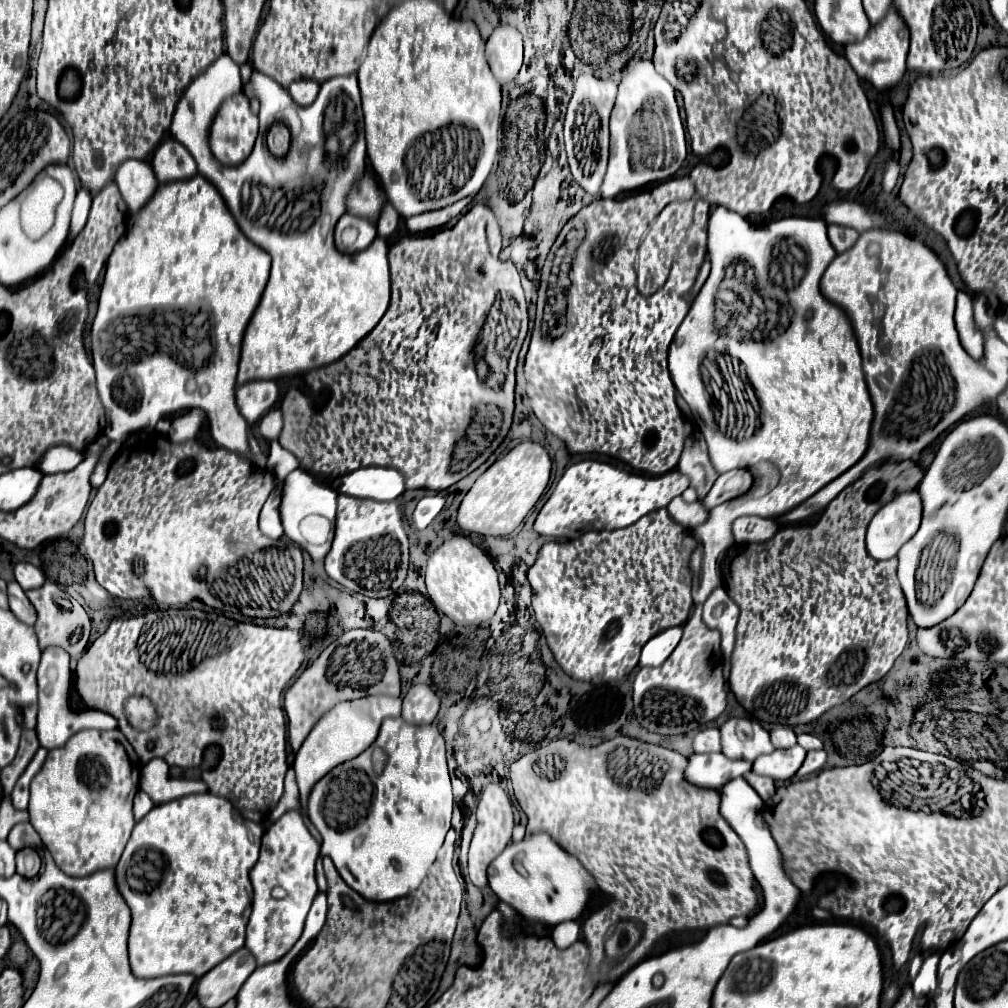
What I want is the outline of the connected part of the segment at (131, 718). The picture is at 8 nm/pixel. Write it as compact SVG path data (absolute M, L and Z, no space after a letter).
M134 694L126 700L124 712L126 712L128 724L136 730L148 730L158 720L158 712L156 712L154 702L150 702L150 698L140 696L140 694Z

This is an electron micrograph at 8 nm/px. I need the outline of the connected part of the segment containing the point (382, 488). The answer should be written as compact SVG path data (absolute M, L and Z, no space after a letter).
M360 468L338 478L336 492L382 502L396 500L404 492L404 478L394 468Z

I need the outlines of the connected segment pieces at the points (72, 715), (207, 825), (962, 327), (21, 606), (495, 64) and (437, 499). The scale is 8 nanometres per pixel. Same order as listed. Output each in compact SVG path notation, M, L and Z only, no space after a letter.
M46 648L42 652L40 668L38 668L38 740L40 746L52 750L58 746L64 746L70 736L74 736L80 730L86 728L98 728L98 730L112 730L116 728L116 718L100 712L100 710L82 710L74 712L70 708L70 688L72 688L72 672L70 672L70 656L62 648Z
M210 792L188 794L168 804L158 804L138 820L116 866L116 886L131 914L129 962L138 978L168 974L194 974L200 978L244 946L246 924L252 912L248 872L258 860L262 834L260 824L236 818L232 802Z
M958 290L958 302L956 302L956 330L960 334L960 342L964 350L980 360L982 358L982 332L974 324L974 312L972 312L972 298L964 292Z
M10 582L8 584L8 600L10 600L10 610L12 614L24 622L24 624L34 624L36 622L36 610L32 606L32 602L26 598L22 586L18 586L18 582Z
M498 26L486 42L486 60L500 84L516 78L522 66L522 36L514 26Z
M428 494L424 498L420 498L420 502L416 504L416 510L412 514L412 520L416 524L418 530L424 530L434 518L436 514L444 508L444 498L442 494Z

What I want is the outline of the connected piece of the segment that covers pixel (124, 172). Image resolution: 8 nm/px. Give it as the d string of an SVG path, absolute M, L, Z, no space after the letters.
M138 160L122 162L116 170L114 182L118 184L118 190L130 214L136 214L142 206L146 206L146 202L154 196L154 190L158 188L158 178L154 178L152 166Z

